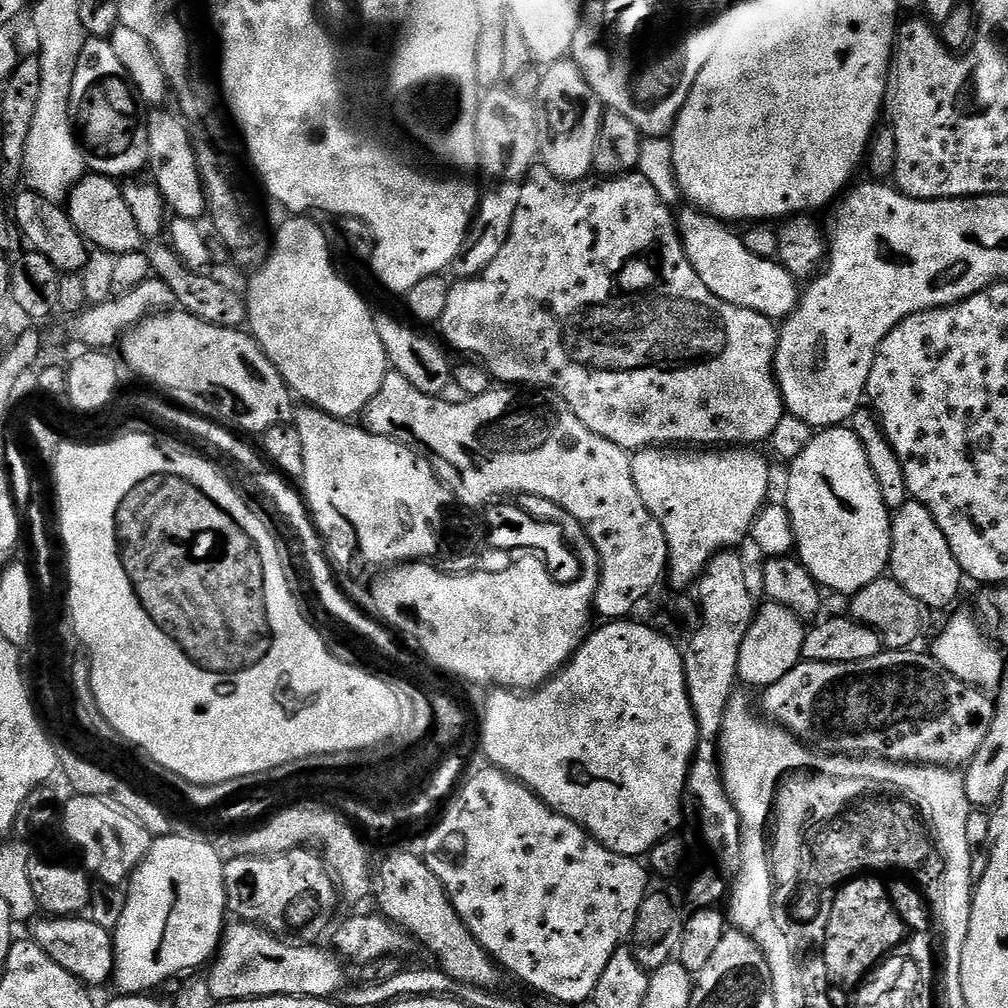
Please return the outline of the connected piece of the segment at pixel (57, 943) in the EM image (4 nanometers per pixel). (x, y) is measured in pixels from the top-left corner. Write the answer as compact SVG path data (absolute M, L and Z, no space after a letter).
M40 918L31 925L31 939L63 970L89 989L113 979L116 967L114 936L111 931L96 926L91 918Z

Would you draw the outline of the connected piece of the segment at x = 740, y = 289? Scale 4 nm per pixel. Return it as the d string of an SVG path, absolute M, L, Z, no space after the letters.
M691 206L679 213L678 227L690 266L706 282L706 290L735 308L754 310L767 320L783 322L796 310L797 281L775 259L758 258L746 250L743 239L731 232L727 223L717 220Z

